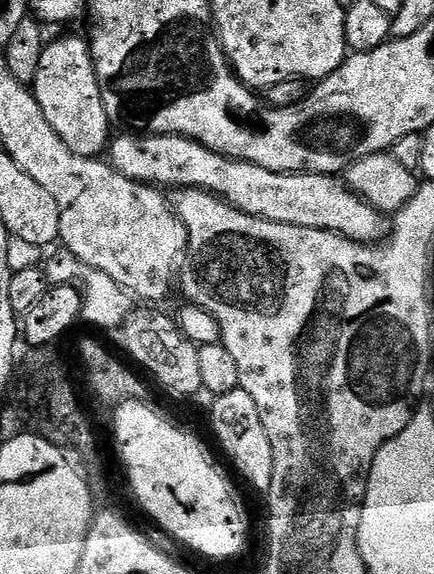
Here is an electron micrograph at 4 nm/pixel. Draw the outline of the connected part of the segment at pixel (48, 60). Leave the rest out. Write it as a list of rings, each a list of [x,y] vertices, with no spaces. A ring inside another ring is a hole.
[[[60,37],[57,41],[49,40],[42,51],[42,59],[38,63],[36,78],[30,83],[30,88],[36,95],[38,107],[42,107],[42,115],[46,115],[46,123],[58,131],[58,139],[74,151],[74,155],[99,158],[100,153],[109,148],[110,122],[106,115],[106,103],[102,103],[102,91],[96,74],[96,61],[92,57],[92,47],[87,40],[80,37]]]

